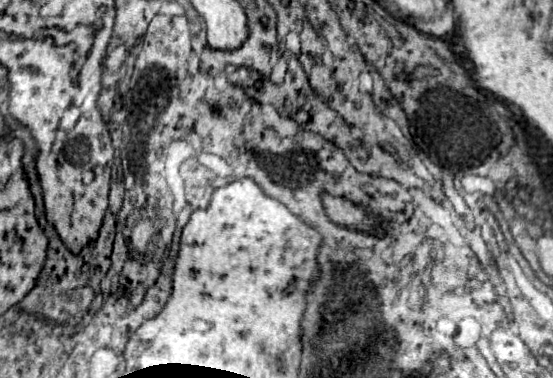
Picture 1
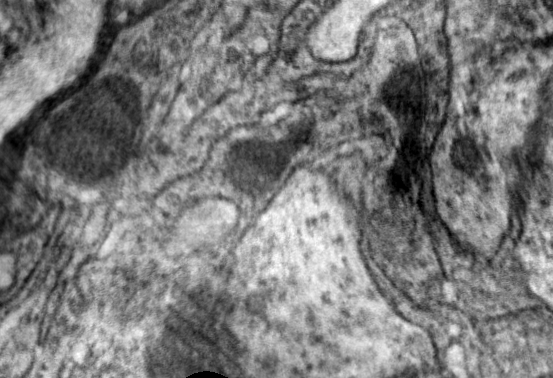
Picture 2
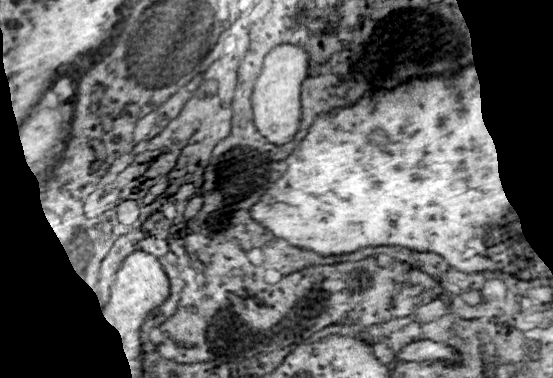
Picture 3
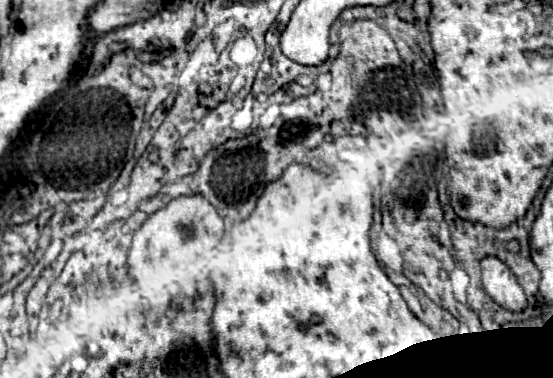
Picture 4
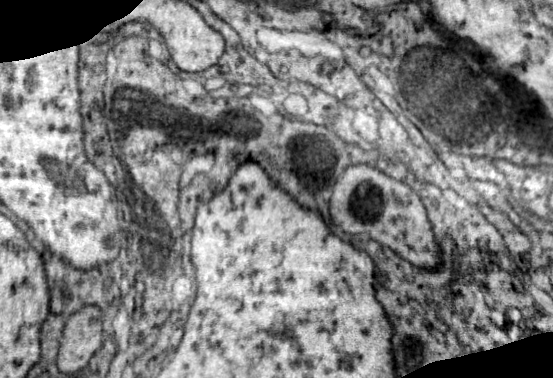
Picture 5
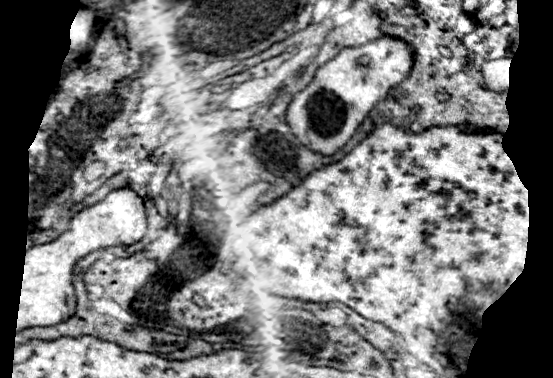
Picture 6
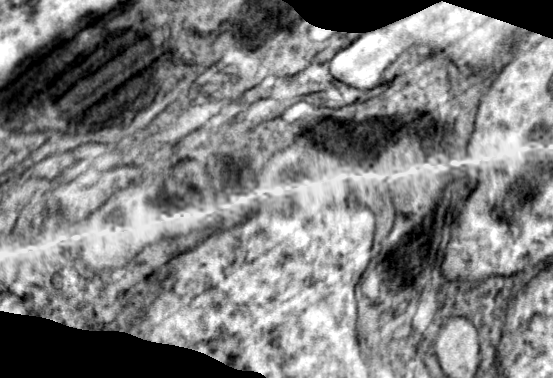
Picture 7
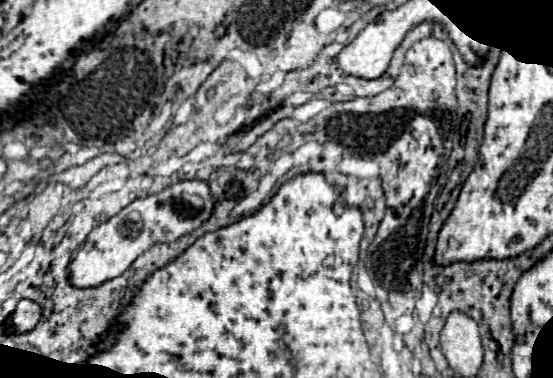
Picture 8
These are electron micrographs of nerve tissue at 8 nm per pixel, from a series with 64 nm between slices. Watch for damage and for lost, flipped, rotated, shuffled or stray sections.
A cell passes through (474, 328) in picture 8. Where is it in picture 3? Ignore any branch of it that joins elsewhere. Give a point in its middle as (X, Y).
(419, 351)

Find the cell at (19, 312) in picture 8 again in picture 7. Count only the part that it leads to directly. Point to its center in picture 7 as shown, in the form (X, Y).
(38, 296)

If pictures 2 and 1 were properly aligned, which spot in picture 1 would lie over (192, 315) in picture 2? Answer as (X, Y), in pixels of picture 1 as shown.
(356, 312)

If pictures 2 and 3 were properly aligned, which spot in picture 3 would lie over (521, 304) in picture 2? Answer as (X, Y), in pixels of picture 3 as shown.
(474, 371)

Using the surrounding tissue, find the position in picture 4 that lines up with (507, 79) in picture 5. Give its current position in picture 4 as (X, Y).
(18, 141)

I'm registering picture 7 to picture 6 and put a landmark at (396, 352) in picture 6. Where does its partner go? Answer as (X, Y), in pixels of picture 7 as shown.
(373, 352)

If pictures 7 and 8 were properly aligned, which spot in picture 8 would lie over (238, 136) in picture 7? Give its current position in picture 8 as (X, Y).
(244, 146)

